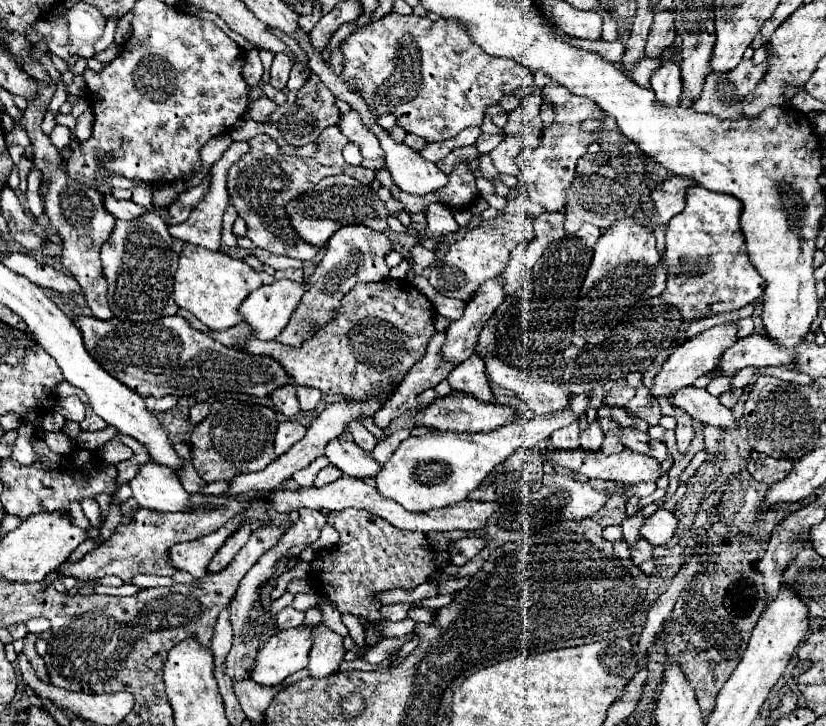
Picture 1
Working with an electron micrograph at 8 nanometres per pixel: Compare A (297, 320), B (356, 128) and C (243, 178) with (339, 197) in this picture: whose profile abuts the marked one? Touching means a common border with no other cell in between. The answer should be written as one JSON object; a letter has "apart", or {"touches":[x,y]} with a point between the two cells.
{"A":{"touches":[353,224]},"B":"apart","C":{"touches":[309,191]}}

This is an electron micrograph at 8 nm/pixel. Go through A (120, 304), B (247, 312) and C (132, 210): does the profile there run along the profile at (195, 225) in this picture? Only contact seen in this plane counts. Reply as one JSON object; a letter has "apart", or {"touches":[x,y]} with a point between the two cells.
{"A":{"touches":[170,233]},"B":"apart","C":"apart"}

